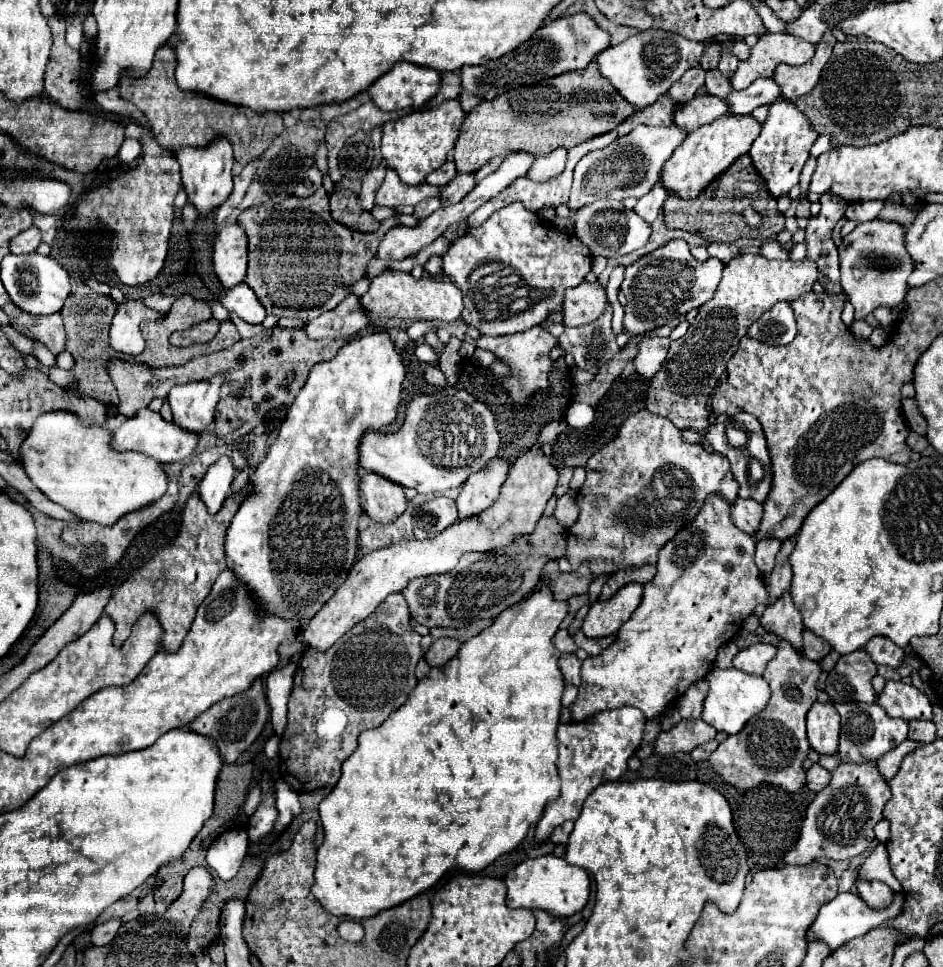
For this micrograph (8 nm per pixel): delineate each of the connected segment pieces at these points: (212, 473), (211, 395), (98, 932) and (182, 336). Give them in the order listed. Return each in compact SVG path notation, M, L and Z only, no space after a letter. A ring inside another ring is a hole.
M220 457L210 469L208 473L202 477L200 485L198 485L198 495L204 501L206 509L210 515L218 513L224 499L230 495L230 485L234 479L234 465L228 457Z
M216 377L210 381L192 381L172 387L168 403L174 415L174 423L184 431L202 433L214 421L222 381L224 379Z
M110 919L106 923L96 925L92 929L92 945L108 945L118 929L120 929L120 919Z
M210 319L210 321L204 321L204 323L198 323L190 329L186 329L184 333L172 333L170 337L170 343L176 345L176 347L188 347L188 345L194 345L194 343L206 343L206 341L212 341L216 337L220 329L220 323L216 319Z

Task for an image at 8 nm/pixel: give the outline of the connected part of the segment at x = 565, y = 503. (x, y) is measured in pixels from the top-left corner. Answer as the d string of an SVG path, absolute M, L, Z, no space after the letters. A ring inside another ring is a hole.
M570 489L564 497L558 499L558 507L554 511L554 517L560 525L564 527L572 527L578 519L578 505L576 505L576 493Z

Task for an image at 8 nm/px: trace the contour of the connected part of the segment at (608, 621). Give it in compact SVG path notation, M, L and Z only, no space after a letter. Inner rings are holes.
M638 583L622 587L608 601L596 601L584 619L582 625L584 635L590 639L616 635L622 623L626 623L632 617L640 601L642 601L642 585Z

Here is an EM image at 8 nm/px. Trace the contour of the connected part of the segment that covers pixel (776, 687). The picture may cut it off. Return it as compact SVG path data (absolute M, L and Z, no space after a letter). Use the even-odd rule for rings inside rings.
M788 643L778 645L776 657L768 663L764 681L770 685L770 701L768 705L754 715L740 733L730 735L726 741L718 745L718 749L710 755L710 763L716 773L730 785L750 791L762 783L778 785L784 791L800 791L804 787L804 769L802 761L810 751L810 743L806 737L806 713L816 701L816 679L822 669L816 661L810 661L800 651L792 651Z

